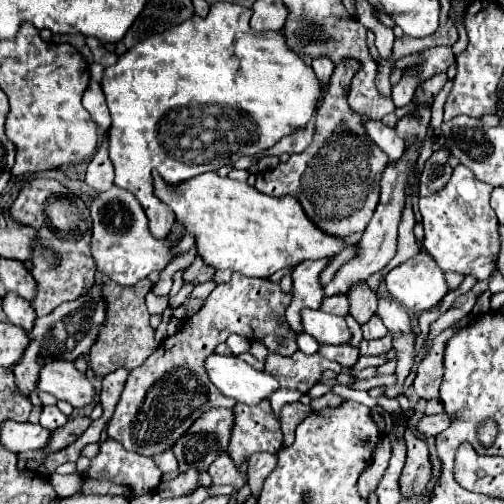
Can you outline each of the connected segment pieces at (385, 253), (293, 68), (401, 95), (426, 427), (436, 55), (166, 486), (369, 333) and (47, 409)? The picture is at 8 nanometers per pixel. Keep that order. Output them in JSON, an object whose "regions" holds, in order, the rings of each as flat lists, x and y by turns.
{"regions":[[[411,145,405,155,401,157,401,161,397,163,389,163,387,169,383,171,383,177,381,177,381,199,379,199,379,205,377,205,377,211,371,219,371,223,367,225,367,229,363,231,363,237,361,241,357,243,357,255,347,261,337,273,335,277,323,287,323,293,325,297,329,295,347,295,351,291,351,287,363,283,369,275,381,271,395,255,395,245,397,245,397,225,401,221,401,211,403,211,403,205,405,205,405,185,407,185,407,177,413,169,413,163,417,161,419,157,419,149,415,145]],[[215,3,211,5,209,9,209,15,205,19,201,19,199,15,193,15,191,19,187,19,185,23,165,31,165,33,159,33,159,35,153,35,141,43,137,43,137,47,129,49,125,55,119,57,119,61,113,65,113,67,107,67,105,69,105,77,103,77,103,93,105,93,105,99,107,99,107,107,111,111,111,117,113,117,113,125,109,129,109,157,115,165,115,185,117,187,123,187,127,191,131,191,139,201,141,205,145,207,145,213,149,217,149,225,153,229,153,237,155,239,163,239,171,227,175,225,175,215,173,211,161,203,155,195,153,195,153,171,157,171,163,181,167,185,171,185,173,189,179,187,183,181,189,181,201,173,207,173,207,171,217,171,219,167,223,165,231,165,233,163,233,157,235,161,239,157,249,157,249,155,255,155,263,149,269,149,273,147,281,137,287,137,291,133,295,133,297,129,305,129,309,119,315,115,317,107,319,107,319,101,323,97,323,83,317,79,317,75,313,73,313,69,299,57,295,55,287,43,285,43,285,37,277,31,269,31,269,33,257,33,249,27,249,19,251,19,251,9,247,7,241,7,241,5,233,5,233,3]],[[409,71,409,75,403,75,401,81,397,85,393,85,393,95,391,97,393,97,393,103,397,107,405,107,407,103,411,103,411,97,413,97,415,87,419,83,417,77,419,75,415,71]],[[439,413,439,415,431,415,431,417,421,417,415,425,415,431,419,431,423,437,435,437,445,427,449,427,449,415]],[[433,47,421,53,425,63,415,65,415,69,419,69,421,81,437,75,437,73,445,73,449,69,449,65,455,63,455,55,451,47]],[[187,471,185,475,179,475,173,481,163,481,157,493,161,497,181,497,199,485,197,477,199,477,199,471]],[[373,317,369,323,365,323,365,327,361,327,363,329,363,337,369,341,369,339,381,339,381,337,385,337,387,335,387,331,385,331,385,325,377,319,377,317]],[[45,405,43,407,43,411,41,411,41,427,49,429,49,431,55,431,65,423,67,423,67,417,57,409,57,405]]]}

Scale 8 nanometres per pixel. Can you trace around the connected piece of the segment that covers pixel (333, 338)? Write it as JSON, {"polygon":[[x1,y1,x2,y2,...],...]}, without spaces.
{"polygon":[[305,309,303,311,303,327,309,335,313,335,319,343,329,345,345,345,351,339,351,331,345,323,345,319,337,315,329,315,321,309]]}

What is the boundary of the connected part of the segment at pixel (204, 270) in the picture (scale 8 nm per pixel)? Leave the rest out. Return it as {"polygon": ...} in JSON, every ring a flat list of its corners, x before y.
{"polygon":[[195,259,195,263,185,271,185,281,191,281,193,285,199,285,199,283,207,281,211,273,213,273,211,267,207,267,201,259]]}

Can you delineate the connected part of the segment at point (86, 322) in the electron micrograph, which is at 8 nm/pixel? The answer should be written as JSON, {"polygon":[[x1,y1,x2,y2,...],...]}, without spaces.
{"polygon":[[99,283,93,285,93,291,89,291,89,295,83,295,81,299,75,299,73,303,63,303,53,313,35,319,35,327,31,329,31,335,29,335,31,337,29,349,25,349,21,363,17,363,17,367,13,367,13,373,17,379,15,381,17,391,21,391,21,395,25,395,25,397,29,397,33,391,37,391,39,371,45,363,55,361,55,359,75,361,79,355,87,353,89,347,95,343,97,331,103,321,105,321,105,301,101,299]]}

